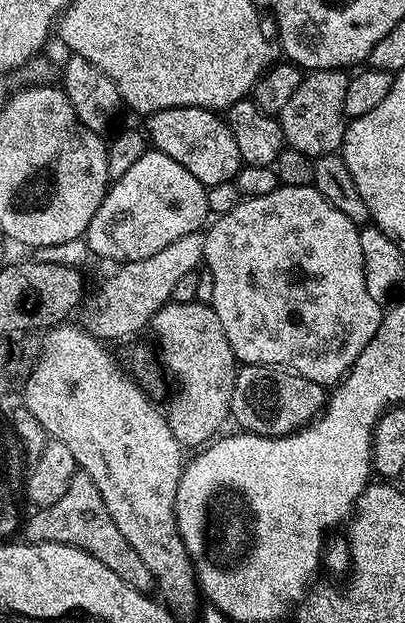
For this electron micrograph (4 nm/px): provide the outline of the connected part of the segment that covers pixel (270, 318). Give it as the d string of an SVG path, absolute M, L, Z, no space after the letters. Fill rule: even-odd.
M282 184L273 192L269 192L269 196L243 198L237 208L233 208L233 212L218 215L214 221L206 227L203 234L203 262L205 269L213 272L213 300L209 304L217 312L217 320L221 320L221 328L225 328L225 340L229 340L229 348L234 352L236 359L245 366L277 366L281 370L293 370L305 376L305 380L313 380L318 386L334 387L354 366L365 344L373 340L385 313L380 302L369 296L369 288L365 288L360 227L353 220L349 220L345 212L337 212L337 208L333 208L333 204L329 204L329 200L325 200L325 196L321 196L321 192L317 192L314 186Z

